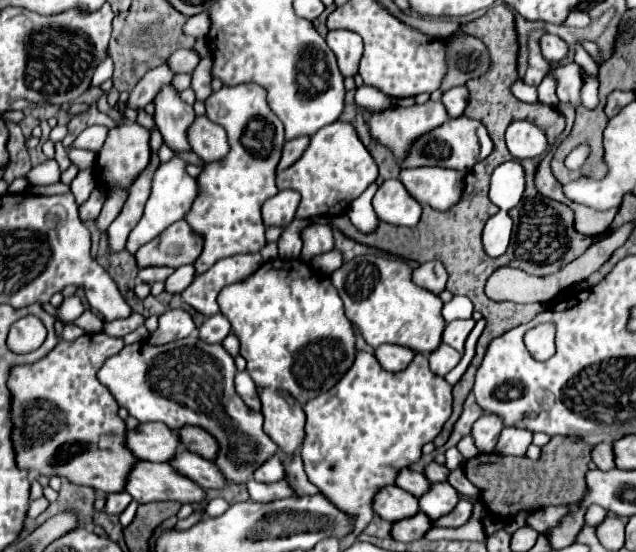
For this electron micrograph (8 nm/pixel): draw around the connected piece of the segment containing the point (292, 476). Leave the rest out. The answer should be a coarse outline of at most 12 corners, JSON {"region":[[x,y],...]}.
{"region":[[300,454],[286,460],[286,478],[294,494],[318,494],[304,474]]}

